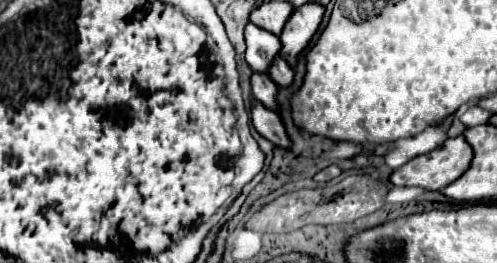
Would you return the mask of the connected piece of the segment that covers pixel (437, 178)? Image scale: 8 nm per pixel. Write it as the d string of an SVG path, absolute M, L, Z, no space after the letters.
M464 134L456 136L456 138L448 138L442 146L438 146L436 150L416 156L410 162L406 162L402 168L398 168L392 176L390 182L394 186L422 186L426 190L442 190L444 186L452 184L456 178L460 178L464 174L466 168L470 168L470 162L474 158L474 150L468 146Z

